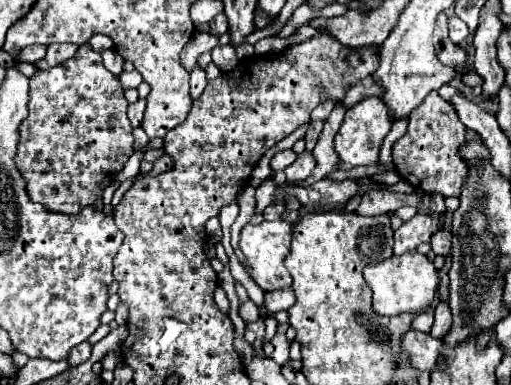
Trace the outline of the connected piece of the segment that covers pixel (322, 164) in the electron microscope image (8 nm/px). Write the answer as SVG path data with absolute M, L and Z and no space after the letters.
M336 104L334 110L332 110L332 114L330 114L330 118L324 122L324 130L320 134L320 140L318 140L316 148L312 150L312 154L316 158L316 168L314 168L312 175L302 182L286 181L286 184L309 186L320 180L320 178L326 177L330 172L334 172L334 170L340 168L338 166L340 160L338 160L338 154L334 150L334 136L338 132L340 124L342 124L344 112L346 112L346 108L342 104Z

